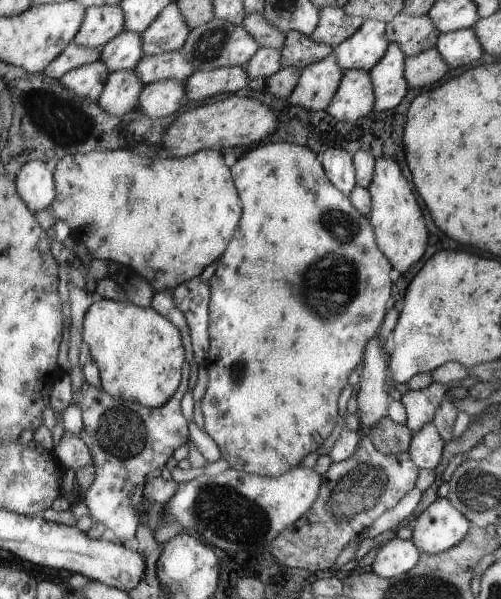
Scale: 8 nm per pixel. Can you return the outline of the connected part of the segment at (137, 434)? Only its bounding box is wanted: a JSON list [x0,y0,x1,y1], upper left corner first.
[78,289,193,545]

